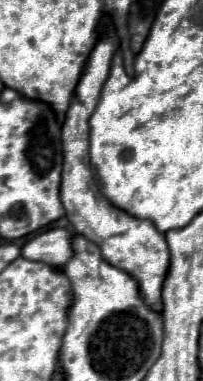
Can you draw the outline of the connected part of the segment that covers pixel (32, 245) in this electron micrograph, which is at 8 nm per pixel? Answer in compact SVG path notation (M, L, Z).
M49 228L41 234L35 234L23 248L21 256L35 262L45 262L49 266L63 268L73 256L71 250L73 232L65 228Z

